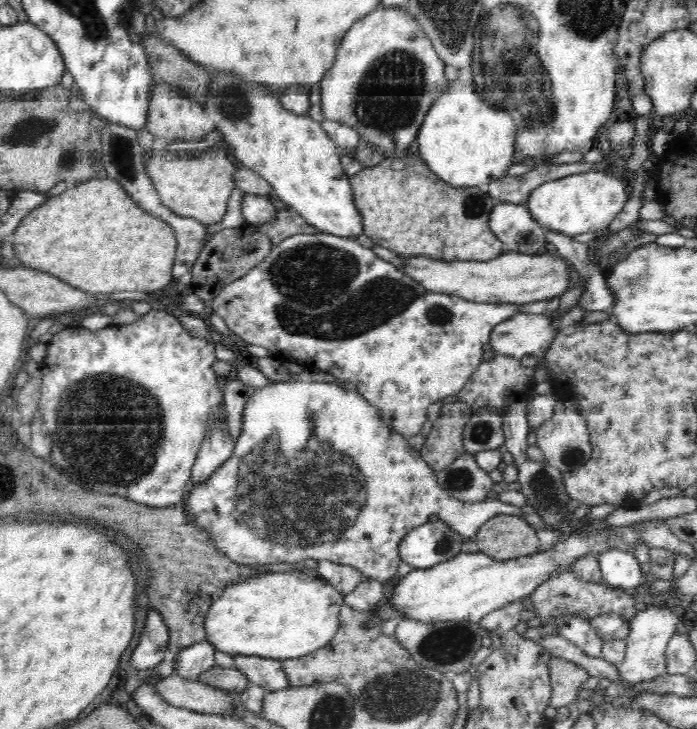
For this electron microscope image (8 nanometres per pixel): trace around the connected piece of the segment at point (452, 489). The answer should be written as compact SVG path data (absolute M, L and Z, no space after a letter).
M469 453L460 456L452 464L449 464L445 470L440 471L437 474L437 482L450 497L464 502L476 502L488 499L486 496L492 491L494 485L489 474L478 466L475 456Z

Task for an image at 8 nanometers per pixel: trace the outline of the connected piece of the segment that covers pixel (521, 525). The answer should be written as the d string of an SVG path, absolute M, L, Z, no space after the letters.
M507 513L489 517L477 529L475 542L478 552L495 558L496 561L526 556L539 549L539 537L535 528L516 515Z

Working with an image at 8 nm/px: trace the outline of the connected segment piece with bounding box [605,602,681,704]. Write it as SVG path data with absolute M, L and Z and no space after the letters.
M656 602L648 605L644 610L640 610L639 614L635 616L634 622L630 623L630 632L625 638L626 650L625 658L622 662L615 664L618 673L620 673L620 680L618 682L610 682L606 691L606 700L609 704L612 700L616 700L628 690L629 686L644 682L645 680L652 680L653 678L665 675L666 670L666 648L670 637L675 633L676 624L678 624L681 612L673 607L662 607Z

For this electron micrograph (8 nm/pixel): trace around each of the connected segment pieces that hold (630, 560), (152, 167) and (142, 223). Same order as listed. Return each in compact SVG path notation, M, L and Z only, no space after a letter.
M611 550L597 554L602 582L614 588L634 589L646 583L646 572L639 558L630 551Z
M159 144L143 152L144 170L152 181L164 206L180 217L192 217L204 223L213 224L226 214L228 198L235 188L234 174L238 168L218 146L202 152L170 153Z
M107 176L69 185L66 191L49 198L28 217L24 217L11 237L14 258L22 261L24 267L40 268L42 272L52 272L52 276L64 276L68 284L88 288L88 292L111 294L137 291L144 295L164 288L173 280L178 244L174 229L167 221L148 213L118 180Z

